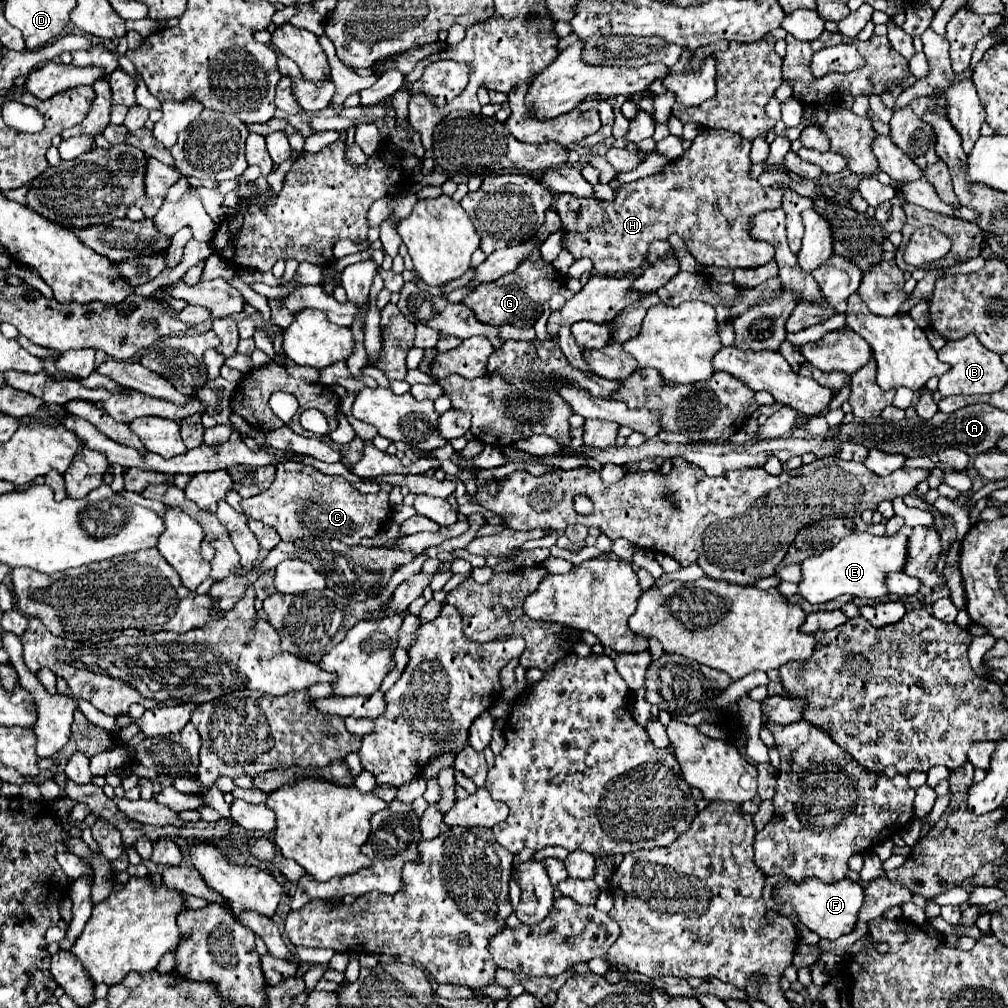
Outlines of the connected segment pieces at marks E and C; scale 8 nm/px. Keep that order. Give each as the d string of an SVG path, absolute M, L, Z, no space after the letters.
M852 533L844 537L836 547L826 549L820 555L808 557L802 563L804 579L800 581L800 595L810 603L826 603L844 593L860 599L886 597L888 595L886 577L888 573L904 571L906 557L908 557L908 537L902 533L890 537Z
M280 463L276 479L268 491L242 499L242 507L248 517L262 521L278 531L282 541L294 541L302 537L338 539L346 545L360 545L364 537L376 537L386 519L392 513L388 495L394 485L380 483L380 491L364 495L352 487L344 477L324 475L318 469L304 463Z

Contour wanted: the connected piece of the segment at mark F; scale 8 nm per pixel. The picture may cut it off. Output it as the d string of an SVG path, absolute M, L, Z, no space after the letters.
M806 879L804 883L790 881L790 883L784 883L778 887L778 891L774 893L774 899L778 903L790 901L794 905L796 915L802 925L816 931L822 939L834 941L838 937L854 931L856 921L858 921L858 911L864 903L864 887L862 887L862 883L856 883L850 879L840 879L830 885L826 885L818 879Z

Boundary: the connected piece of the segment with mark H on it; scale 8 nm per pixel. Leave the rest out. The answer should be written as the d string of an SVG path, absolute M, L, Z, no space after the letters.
M706 129L704 133L700 133L692 147L688 151L684 151L684 155L672 163L666 165L664 171L656 173L656 175L650 175L646 179L638 179L634 183L628 183L628 185L622 185L618 191L616 191L616 199L614 201L600 201L600 199L572 199L572 195L560 195L556 199L556 211L560 213L560 219L562 219L562 227L566 229L566 235L564 235L564 249L568 249L574 259L582 259L582 257L588 257L592 259L594 263L594 269L598 273L604 273L604 275L614 275L614 273L630 273L632 269L638 269L644 261L646 261L646 251L648 251L648 245L656 239L668 239L668 235L676 233L680 237L684 237L684 243L690 251L690 255L702 263L702 265L714 265L714 267L726 267L726 269L756 269L768 261L774 259L774 251L772 251L772 245L768 243L754 243L750 231L748 231L748 219L752 217L752 213L756 215L756 211L766 211L766 209L772 209L772 207L780 207L782 205L782 189L778 185L772 185L772 187L762 187L756 179L750 179L750 167L752 167L752 161L750 161L750 143L740 137L738 133L730 133L730 131L714 131L714 129Z

